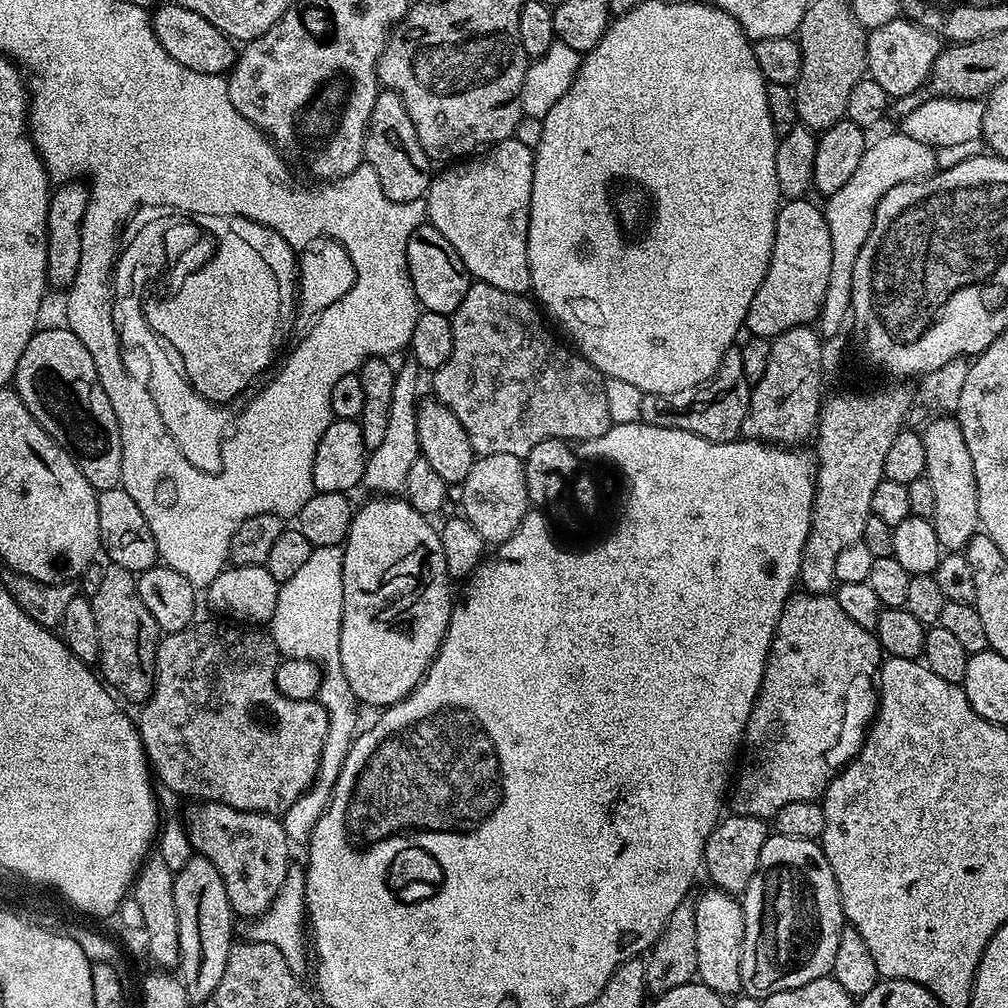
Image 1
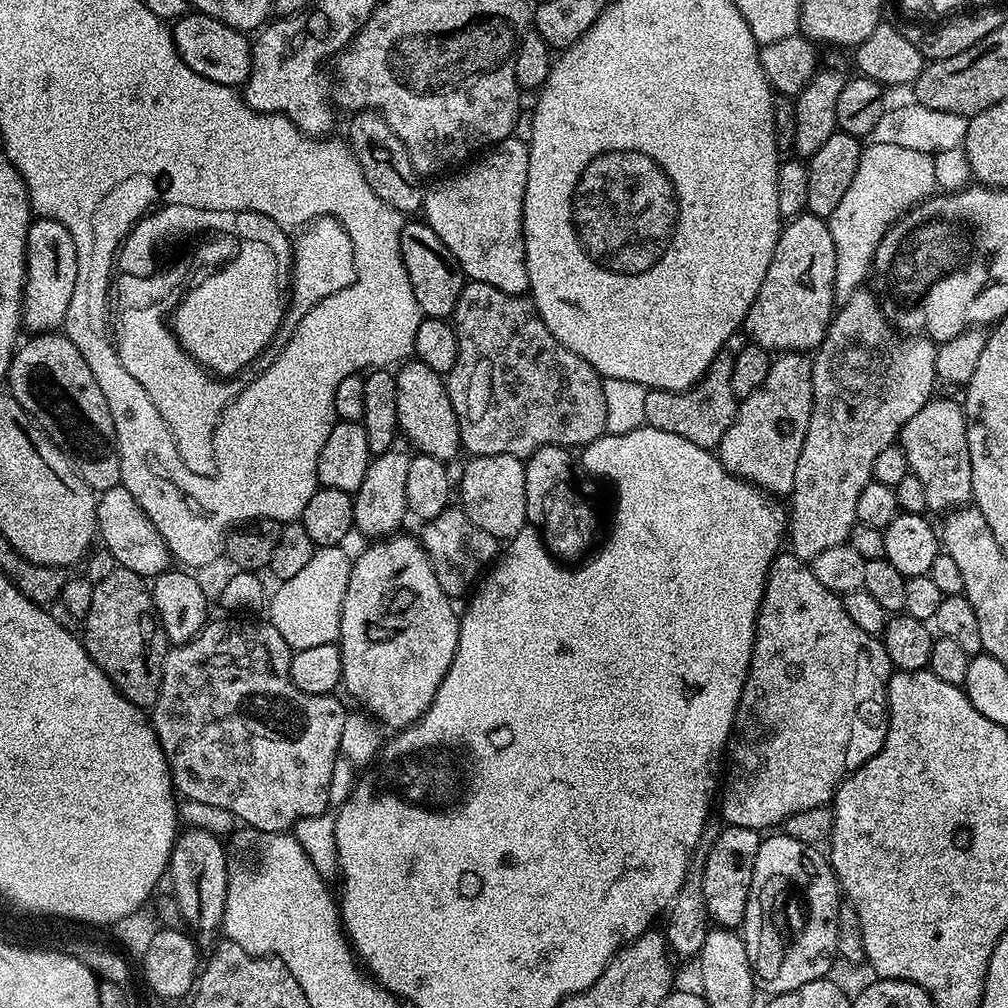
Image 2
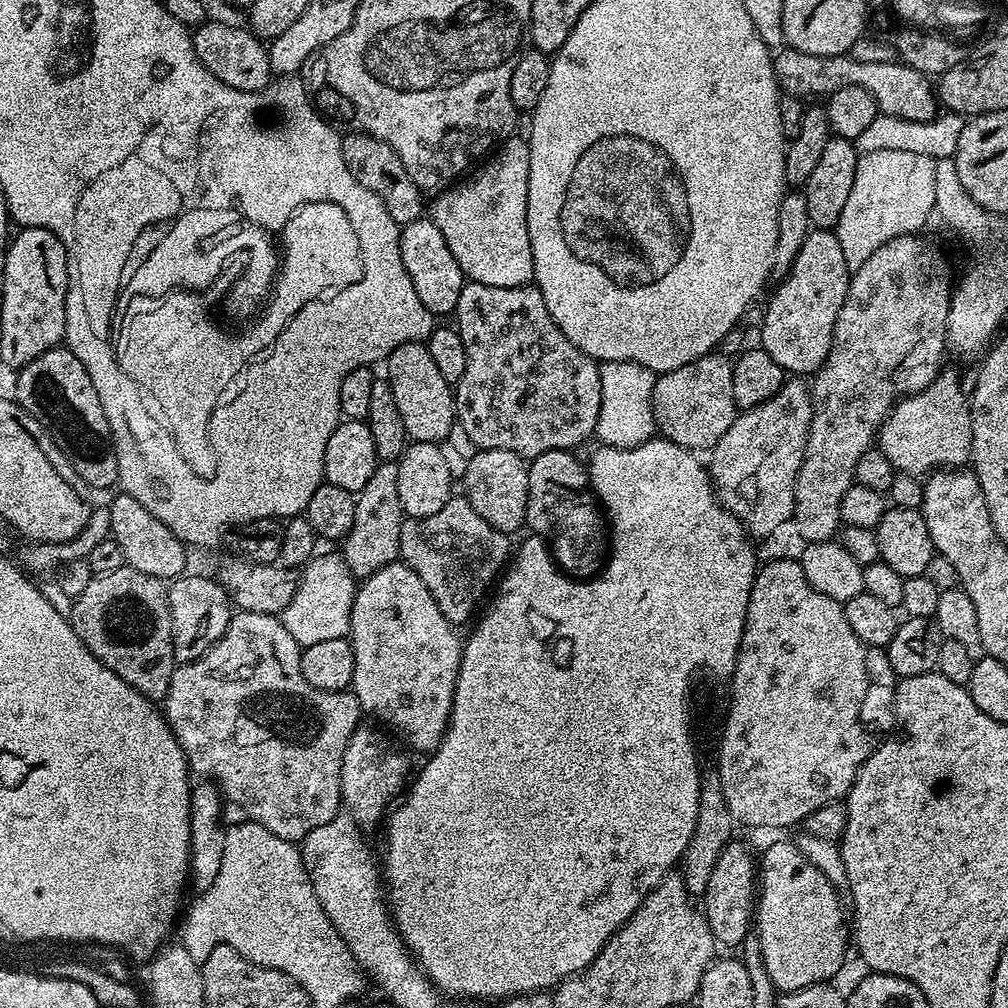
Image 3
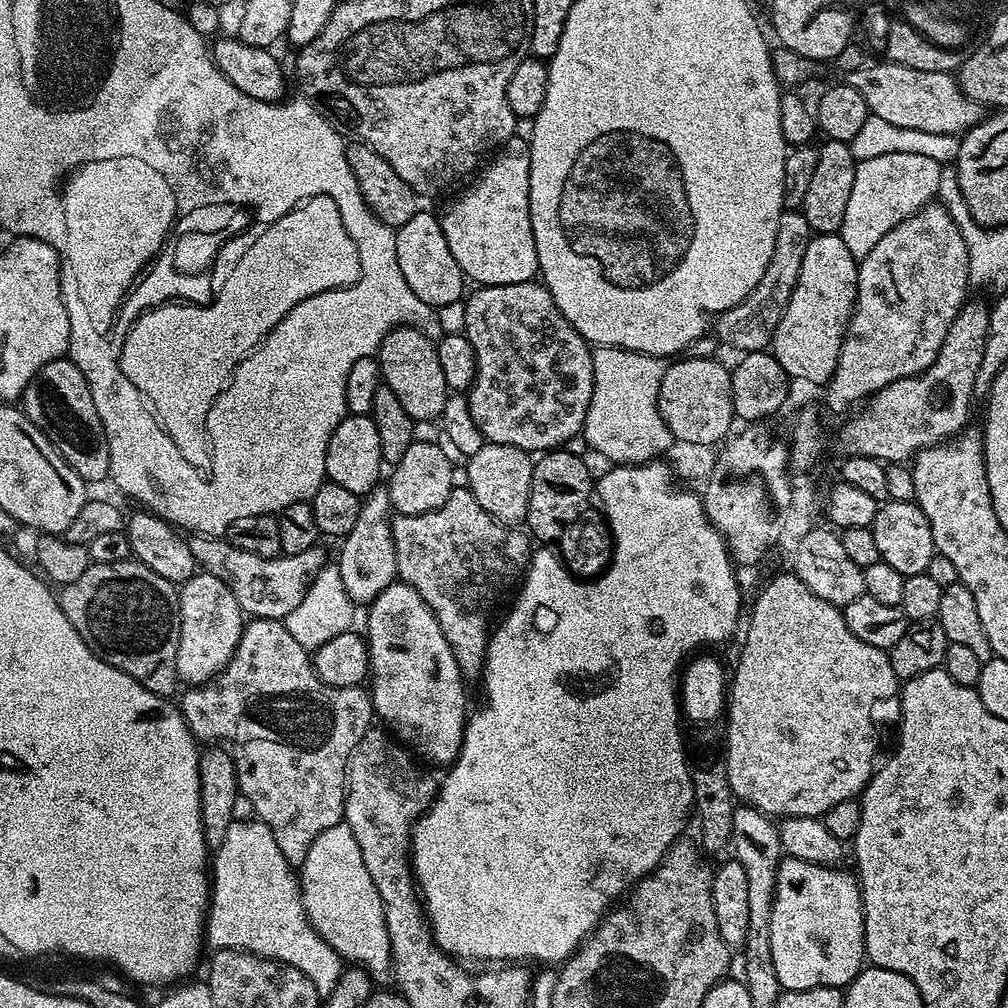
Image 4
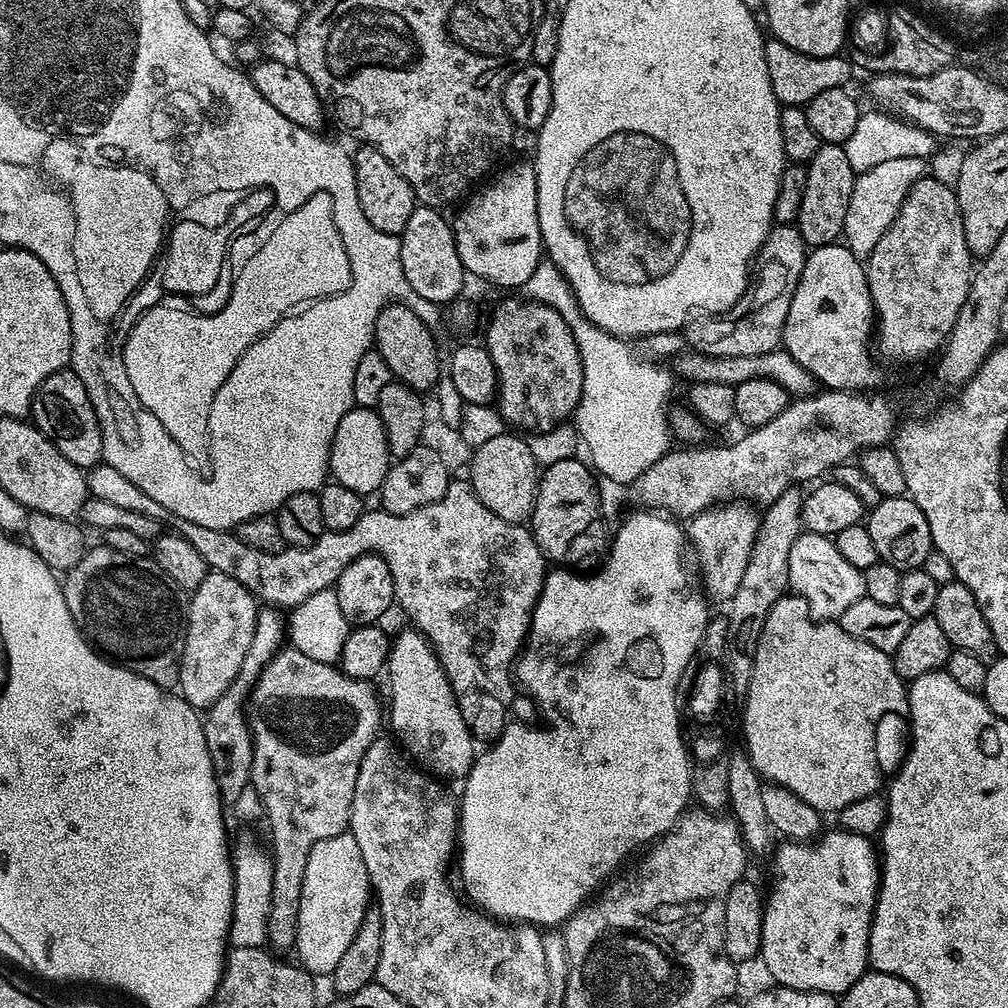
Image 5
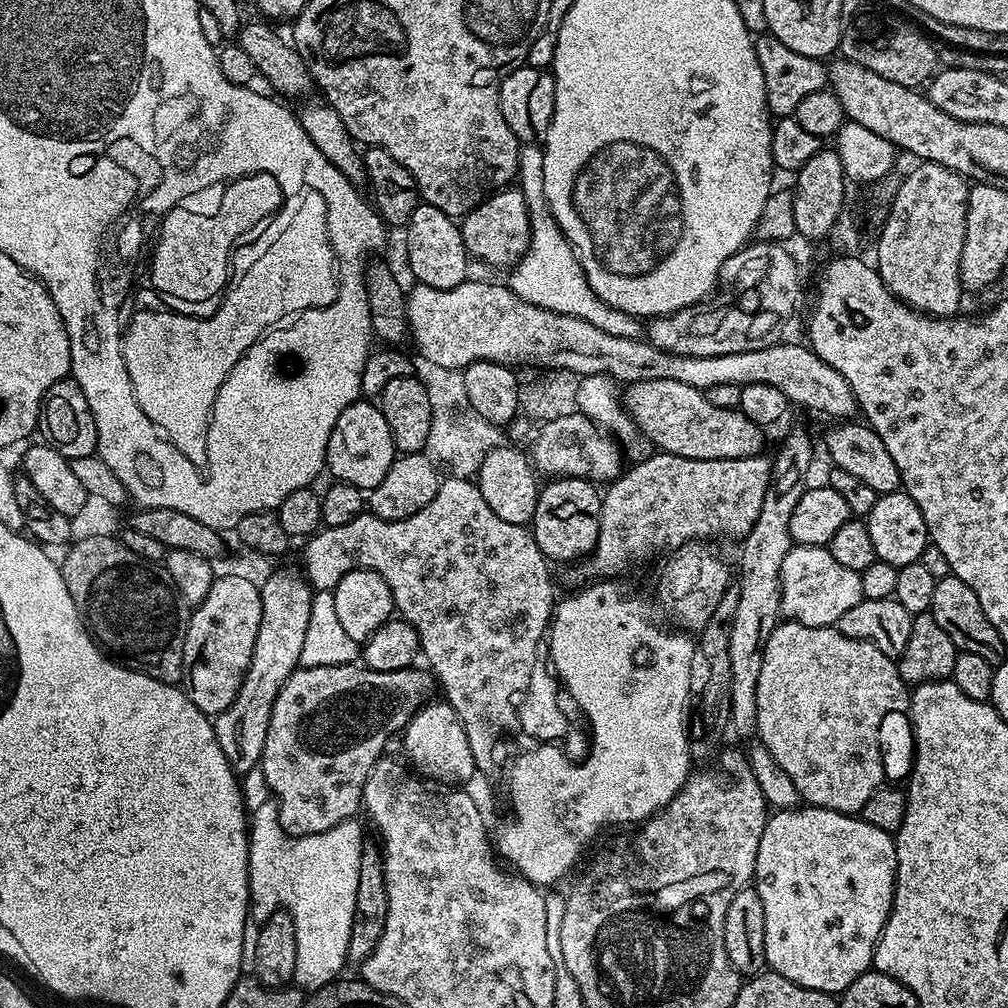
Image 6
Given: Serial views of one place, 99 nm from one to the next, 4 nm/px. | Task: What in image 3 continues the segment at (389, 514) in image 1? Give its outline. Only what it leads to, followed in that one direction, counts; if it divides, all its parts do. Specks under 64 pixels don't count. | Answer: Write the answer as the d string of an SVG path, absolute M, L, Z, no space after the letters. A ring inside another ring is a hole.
M403 562L387 564L382 570L367 577L356 589L356 598L352 601L352 626L350 629L350 639L354 650L354 678L351 691L356 693L360 707L367 715L369 712L370 715L377 716L381 720L381 722L379 721L381 725L389 724L410 747L417 748L418 751L424 752L423 754L435 752L440 745L440 739L444 737L444 732L448 729L448 719L452 713L462 655L462 640L456 637L456 632L457 629L446 618L446 614L442 614L442 610L438 610L438 602L434 602L430 590L426 590L426 582L422 582L422 578L418 578L418 574L409 564Z

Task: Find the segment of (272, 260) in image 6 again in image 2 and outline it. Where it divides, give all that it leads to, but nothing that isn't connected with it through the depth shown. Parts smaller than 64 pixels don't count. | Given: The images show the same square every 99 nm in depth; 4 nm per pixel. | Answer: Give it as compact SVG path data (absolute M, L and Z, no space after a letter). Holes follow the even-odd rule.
M322 216L312 221L295 237L294 251L292 254L292 283L290 285L290 303L284 314L284 321L270 345L273 353L278 353L286 346L291 338L292 331L326 298L338 294L338 290L346 290L356 280L356 259L354 258L354 246L350 234L342 225L330 216ZM124 297L122 301L124 306L121 311L121 331L116 335L118 358L122 358L122 366L126 366L127 372L146 389L146 394L150 394L150 402L154 402L154 410L158 410L162 422L166 422L186 470L199 476L214 476L216 473L214 434L228 401L238 391L238 384L235 384L237 381L232 378L217 378L176 341L176 333L172 331L168 321L173 297L161 301L158 308L145 308L133 300L133 297Z

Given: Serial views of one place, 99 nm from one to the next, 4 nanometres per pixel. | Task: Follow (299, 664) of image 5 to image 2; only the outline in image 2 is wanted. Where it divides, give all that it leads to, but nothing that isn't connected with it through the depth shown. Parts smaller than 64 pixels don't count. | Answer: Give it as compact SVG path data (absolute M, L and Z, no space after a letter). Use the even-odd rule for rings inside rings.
M215 620L205 624L202 631L190 642L169 647L168 656L164 660L158 702L150 710L150 723L162 746L164 757L168 760L173 789L183 799L221 807L232 812L241 825L256 828L258 831L287 833L295 829L296 823L302 818L322 816L329 811L330 778L334 774L342 742L342 726L346 726L348 712L339 700L339 695L315 696L306 694L292 685L290 662L293 649L288 647L286 638L282 638L277 625L259 624L256 620Z

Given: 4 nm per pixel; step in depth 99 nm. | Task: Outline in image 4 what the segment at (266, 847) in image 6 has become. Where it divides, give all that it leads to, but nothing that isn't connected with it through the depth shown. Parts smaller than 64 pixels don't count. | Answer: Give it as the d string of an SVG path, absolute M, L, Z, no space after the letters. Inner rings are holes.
M343 822L322 830L314 846L298 868L300 895L305 914L318 935L344 962L367 968L373 974L387 973L392 967L392 947L386 926L384 903L362 862L362 850L354 839L354 830Z

